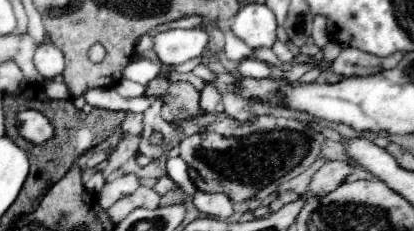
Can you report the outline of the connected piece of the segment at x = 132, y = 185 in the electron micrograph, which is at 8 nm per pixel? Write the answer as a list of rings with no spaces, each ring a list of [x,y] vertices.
[[[123,174],[119,178],[115,178],[113,182],[107,182],[103,186],[103,190],[97,194],[97,200],[101,204],[101,208],[111,208],[115,204],[115,200],[133,194],[139,188],[139,178],[135,174]]]

